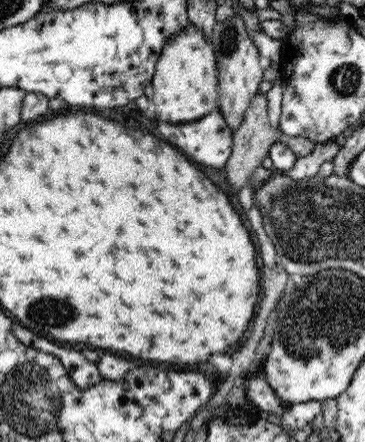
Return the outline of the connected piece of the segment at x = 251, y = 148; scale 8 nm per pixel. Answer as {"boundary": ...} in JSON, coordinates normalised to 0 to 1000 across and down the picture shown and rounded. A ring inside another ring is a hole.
{"boundary":[[[710,210],[688,226],[671,253],[668,271],[660,276],[658,287],[636,299],[636,308],[638,333],[633,333],[633,346],[622,355],[611,380],[616,396],[622,396],[622,410],[627,410],[630,432],[638,432],[638,437],[655,437],[666,423],[688,419],[693,391],[699,391],[704,378],[715,378],[715,367],[737,346],[737,333],[753,319],[786,328],[814,355],[847,348],[863,328],[858,319],[847,319],[836,310],[819,310],[819,305],[814,310],[792,310],[792,305],[770,301],[764,290],[753,292],[734,267],[732,222],[726,222],[726,213]]]}

